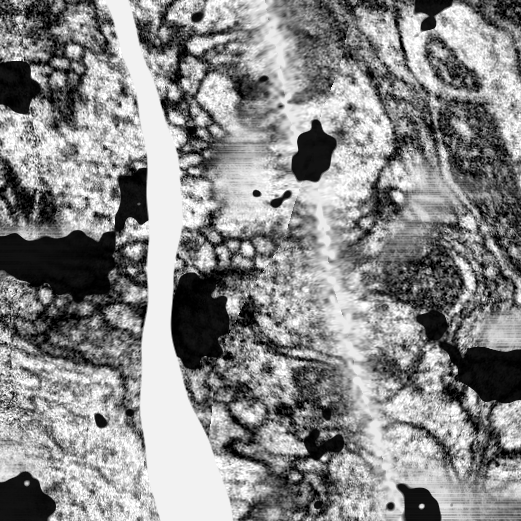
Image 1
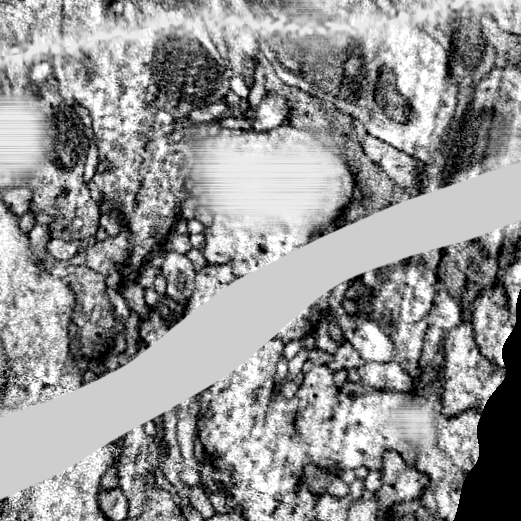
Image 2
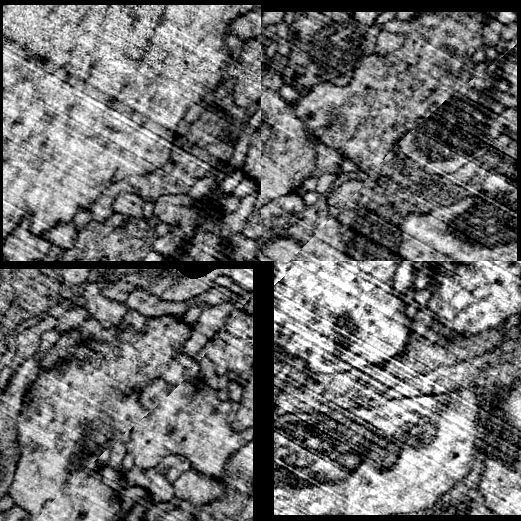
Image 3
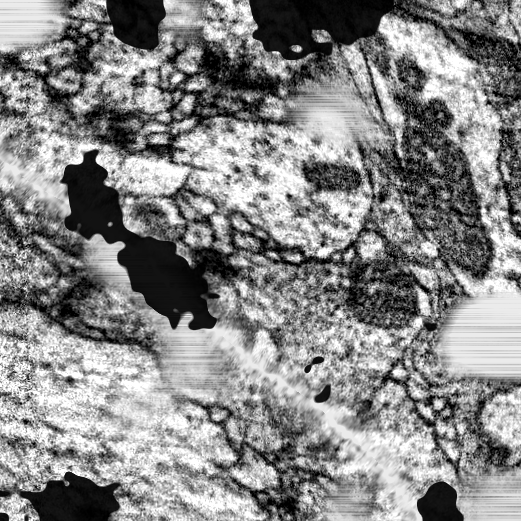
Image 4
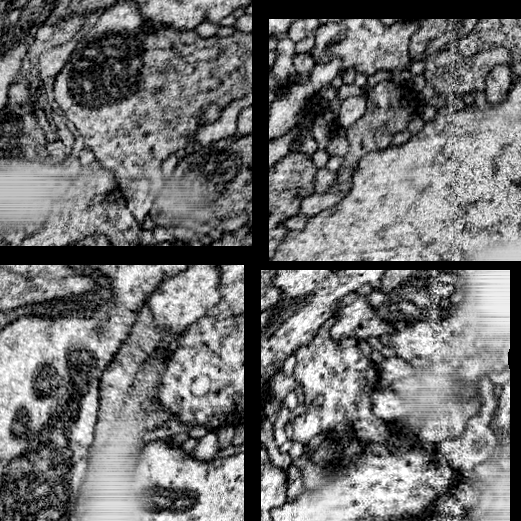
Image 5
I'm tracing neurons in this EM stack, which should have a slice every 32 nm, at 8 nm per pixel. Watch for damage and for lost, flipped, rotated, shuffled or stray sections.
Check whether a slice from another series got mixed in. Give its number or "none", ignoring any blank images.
none

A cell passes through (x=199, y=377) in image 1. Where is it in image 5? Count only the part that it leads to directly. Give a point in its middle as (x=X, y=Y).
(x=324, y=181)

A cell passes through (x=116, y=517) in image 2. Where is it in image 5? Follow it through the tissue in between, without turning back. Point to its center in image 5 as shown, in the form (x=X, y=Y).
(x=499, y=81)

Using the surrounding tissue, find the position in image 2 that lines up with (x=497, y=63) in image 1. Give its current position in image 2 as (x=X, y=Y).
(x=410, y=55)

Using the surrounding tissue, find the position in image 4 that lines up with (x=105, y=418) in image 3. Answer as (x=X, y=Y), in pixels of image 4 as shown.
(x=88, y=122)

